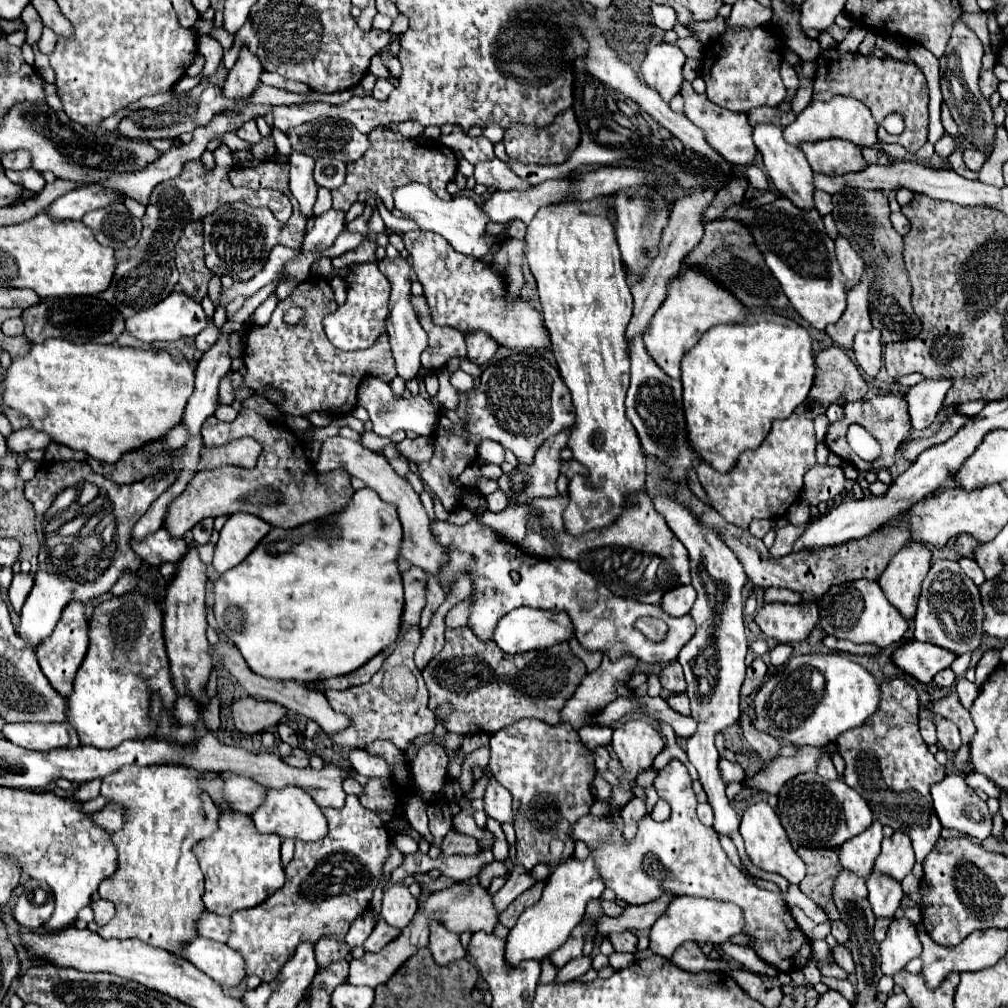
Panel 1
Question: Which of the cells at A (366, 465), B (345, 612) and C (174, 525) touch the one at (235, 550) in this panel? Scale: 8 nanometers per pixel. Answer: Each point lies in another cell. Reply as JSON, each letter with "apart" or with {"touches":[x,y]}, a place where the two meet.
{"A":"apart","B":{"touches":[248,554]},"C":{"touches":[255,516]}}

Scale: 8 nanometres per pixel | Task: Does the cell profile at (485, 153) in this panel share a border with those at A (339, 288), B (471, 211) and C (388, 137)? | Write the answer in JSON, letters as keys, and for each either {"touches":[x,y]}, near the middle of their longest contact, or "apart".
{"A":"apart","B":"apart","C":{"touches":[446,145]}}

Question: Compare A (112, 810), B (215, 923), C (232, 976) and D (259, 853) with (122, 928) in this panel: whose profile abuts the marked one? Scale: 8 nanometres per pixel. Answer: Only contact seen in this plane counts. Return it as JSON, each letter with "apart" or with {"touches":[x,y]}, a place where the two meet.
{"A":{"touches":[123,815]},"B":{"touches":[196,924]},"C":{"touches":[186,943]},"D":{"touches":[199,863]}}

